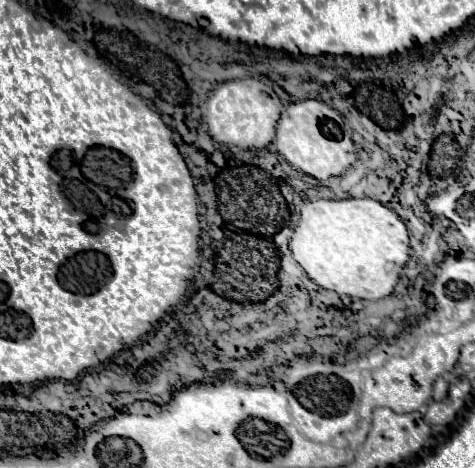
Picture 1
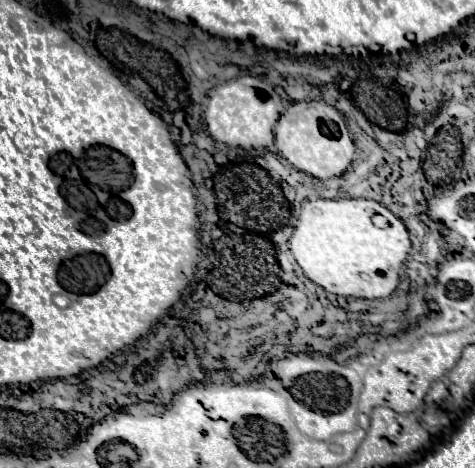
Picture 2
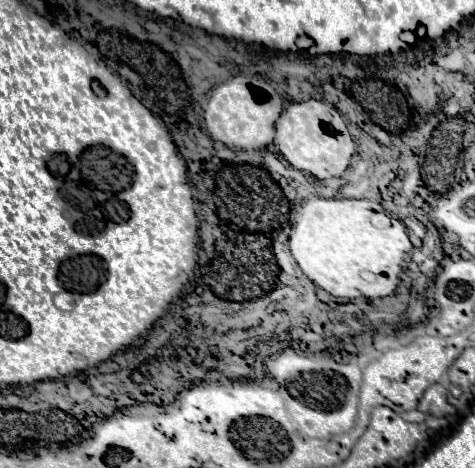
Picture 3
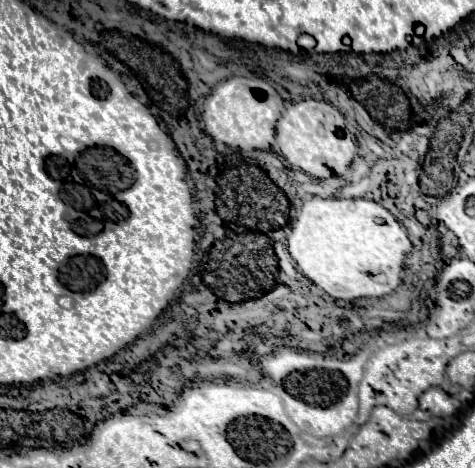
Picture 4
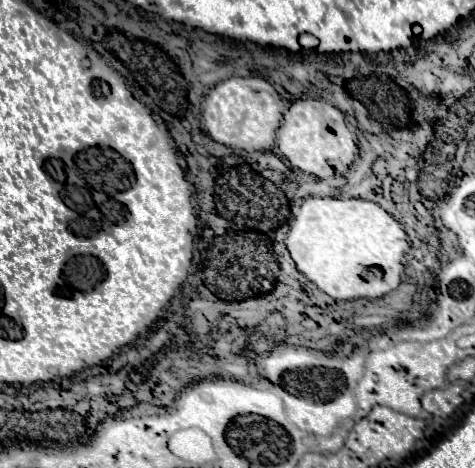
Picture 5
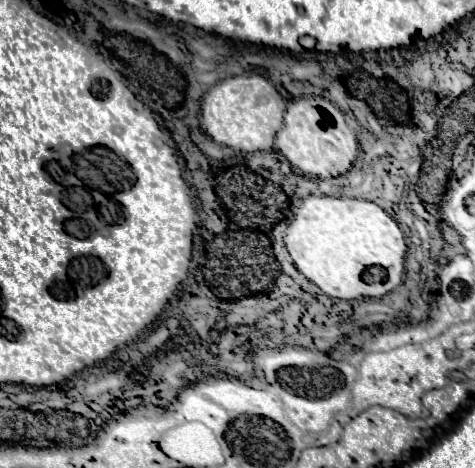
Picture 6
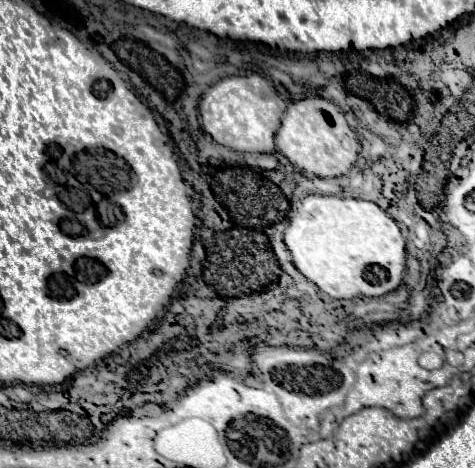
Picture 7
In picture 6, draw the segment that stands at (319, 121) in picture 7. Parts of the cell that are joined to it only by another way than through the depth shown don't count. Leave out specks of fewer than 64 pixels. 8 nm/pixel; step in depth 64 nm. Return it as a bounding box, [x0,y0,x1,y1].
[276,98,358,178]

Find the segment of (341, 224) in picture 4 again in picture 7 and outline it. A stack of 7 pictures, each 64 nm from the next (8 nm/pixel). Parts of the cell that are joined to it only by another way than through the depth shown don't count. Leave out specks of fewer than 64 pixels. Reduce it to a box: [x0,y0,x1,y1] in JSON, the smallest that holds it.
[284,195,406,298]

